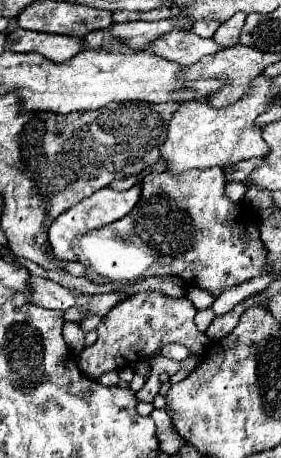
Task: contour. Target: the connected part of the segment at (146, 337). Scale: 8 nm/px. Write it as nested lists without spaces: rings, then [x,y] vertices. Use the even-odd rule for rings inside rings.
[[[156,291],[124,297],[96,327],[98,341],[92,347],[86,347],[78,355],[78,367],[88,379],[98,379],[106,371],[122,369],[122,365],[136,365],[140,361],[150,359],[156,351],[160,351],[168,343],[180,343],[188,347],[192,353],[202,353],[208,343],[208,337],[202,331],[208,329],[214,317],[216,315],[212,309],[200,309],[196,313],[196,307],[186,297],[174,299]],[[194,315],[196,315],[196,325],[194,325]]]

